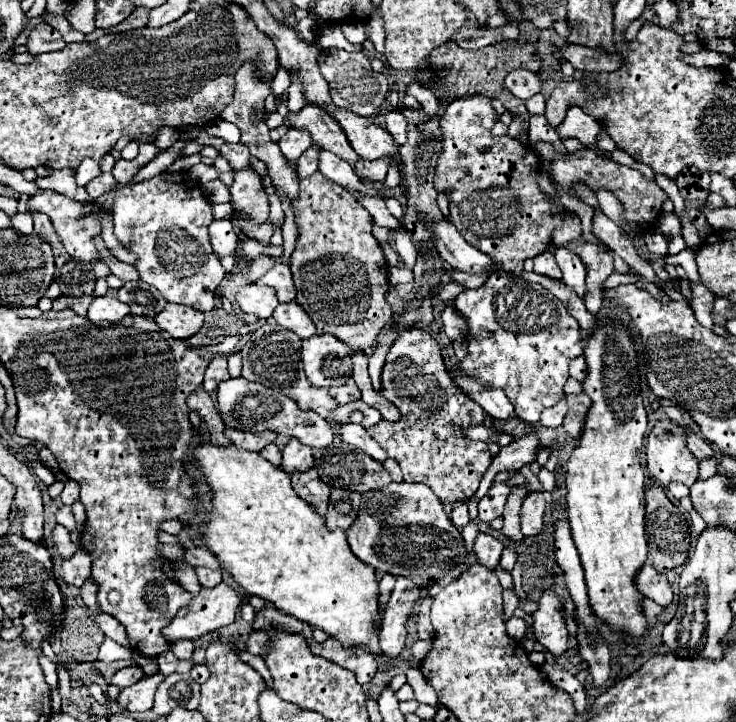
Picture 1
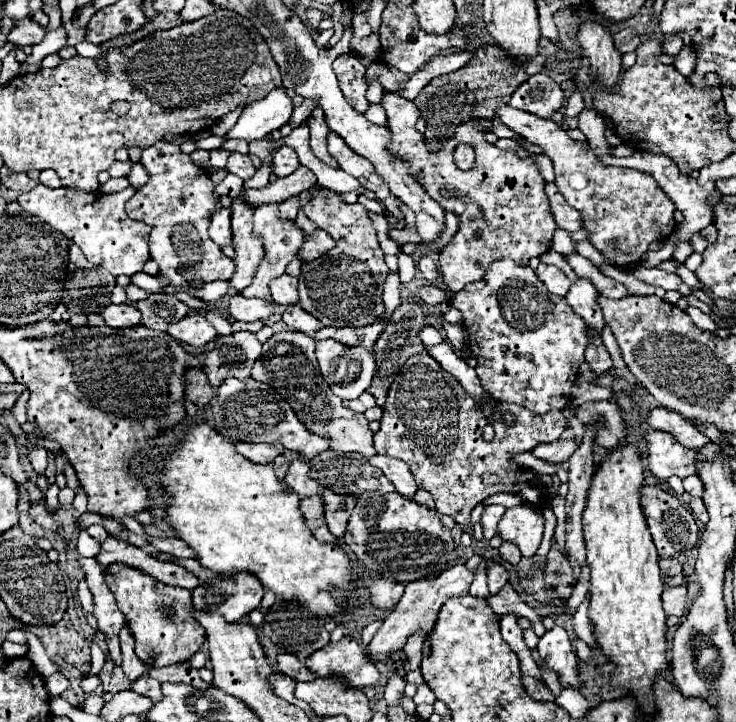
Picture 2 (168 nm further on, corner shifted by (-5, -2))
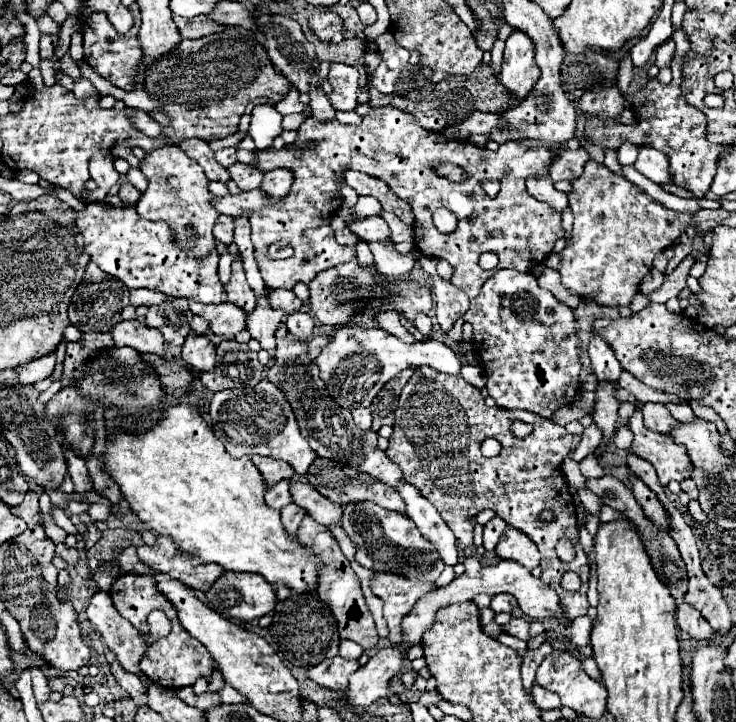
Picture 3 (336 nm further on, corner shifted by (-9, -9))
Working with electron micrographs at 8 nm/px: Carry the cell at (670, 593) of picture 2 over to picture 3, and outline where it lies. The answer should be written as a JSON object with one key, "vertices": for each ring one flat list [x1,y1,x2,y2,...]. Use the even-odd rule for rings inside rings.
{"vertices":[[680,604,678,606,678,626,688,632,694,640,712,640,714,638,714,630,712,626,702,618,702,614,692,608,690,604]]}

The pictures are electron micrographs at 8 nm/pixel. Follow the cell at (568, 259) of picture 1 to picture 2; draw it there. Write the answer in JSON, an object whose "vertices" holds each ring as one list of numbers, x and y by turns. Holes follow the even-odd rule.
{"vertices":[[578,277,572,283,572,287,570,287,568,295,566,295,566,301,574,309,574,313,580,315,586,321,588,327,592,327,592,329,596,329,600,333,600,329,604,325,604,315,602,315,600,305,596,303,596,297,598,297,596,287,588,279]]}

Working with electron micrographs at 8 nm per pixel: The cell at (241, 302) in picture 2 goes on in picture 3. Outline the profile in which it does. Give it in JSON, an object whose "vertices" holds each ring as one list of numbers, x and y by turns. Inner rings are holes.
{"vertices":[[188,300,188,306,196,316,200,316,208,322,210,332,214,336,232,340,238,332,246,330,246,314,242,312,242,308,238,308,234,304,222,302,222,304,214,306,214,304,198,304,194,300]]}

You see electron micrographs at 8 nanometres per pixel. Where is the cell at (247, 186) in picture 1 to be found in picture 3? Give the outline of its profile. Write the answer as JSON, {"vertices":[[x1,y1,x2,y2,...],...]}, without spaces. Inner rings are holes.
{"vertices":[[236,260,232,264,232,278,230,278,228,288,226,288,226,300,236,304,238,308,242,308,246,314,250,314,256,306,256,296,246,282,242,260]]}

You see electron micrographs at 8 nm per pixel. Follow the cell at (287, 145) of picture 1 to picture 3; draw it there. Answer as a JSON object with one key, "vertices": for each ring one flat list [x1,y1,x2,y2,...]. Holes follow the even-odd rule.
{"vertices":[[278,168,278,170,270,170,264,174,262,186,260,190,264,194,268,194,270,198,282,198,290,192,292,186,292,174,286,168]]}

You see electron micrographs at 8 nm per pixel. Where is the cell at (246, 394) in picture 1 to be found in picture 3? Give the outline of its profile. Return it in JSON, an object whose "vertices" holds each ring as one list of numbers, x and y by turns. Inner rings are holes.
{"vertices":[[260,380,254,388,234,388,216,392,210,402,210,418,214,434,226,446,226,452,234,458,240,456,270,456,288,462,298,476,308,472,308,466,316,458,306,438,300,434,294,412,286,396,268,380]]}

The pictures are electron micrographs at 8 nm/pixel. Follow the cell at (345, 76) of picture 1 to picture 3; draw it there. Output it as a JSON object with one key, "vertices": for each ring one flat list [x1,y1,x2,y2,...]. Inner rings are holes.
{"vertices":[[332,64,328,72,328,80,332,84,332,94,330,94,330,104,334,110,354,110,358,106,358,70,348,66,348,64]]}

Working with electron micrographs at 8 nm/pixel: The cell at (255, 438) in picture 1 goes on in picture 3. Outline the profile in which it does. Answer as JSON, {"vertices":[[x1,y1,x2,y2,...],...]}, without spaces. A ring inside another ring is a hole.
{"vertices":[[252,456,252,462,260,470,266,488,276,486,282,480,290,480,294,476,294,470,290,468,288,462,280,462,274,458,264,458,264,456]]}

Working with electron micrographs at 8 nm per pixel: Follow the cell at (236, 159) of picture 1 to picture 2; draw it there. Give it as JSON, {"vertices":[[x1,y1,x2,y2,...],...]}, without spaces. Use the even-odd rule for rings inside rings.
{"vertices":[[230,153,230,157,228,157,228,165,226,165,226,169,230,171,230,173,234,173,234,175,238,175,240,179,250,179,252,175,254,175,254,165,252,165,252,159,250,159,250,155,244,155,244,153]]}

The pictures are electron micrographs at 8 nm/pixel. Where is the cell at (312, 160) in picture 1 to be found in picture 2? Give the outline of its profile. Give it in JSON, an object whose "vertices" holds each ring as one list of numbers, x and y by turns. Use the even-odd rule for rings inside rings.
{"vertices":[[300,165,294,173,278,179,276,183,268,183,264,189,244,189,242,195,250,205,258,207,262,203,286,201,302,191,308,191,314,183,316,183,316,175,308,167]]}

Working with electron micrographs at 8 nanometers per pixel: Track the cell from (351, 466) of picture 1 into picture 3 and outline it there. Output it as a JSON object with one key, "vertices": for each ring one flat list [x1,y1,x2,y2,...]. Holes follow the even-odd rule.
{"vertices":[[316,458,306,474,308,482,322,494,326,496,328,500,336,502,336,504,348,504,348,502,364,502,364,500,372,500,376,502,378,506,382,508,388,508,388,510,394,510,394,512,406,512,406,504,402,502,402,496,390,488,390,486,384,486,382,482,376,482,374,478,370,478,368,474,358,474,354,468,346,468,346,466,340,466,340,464,334,464,332,460,326,460,326,458]]}

